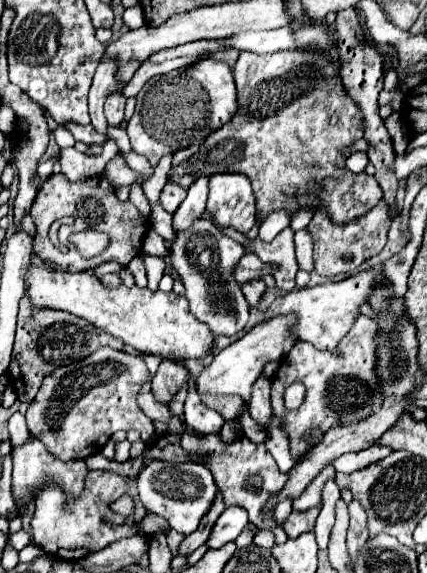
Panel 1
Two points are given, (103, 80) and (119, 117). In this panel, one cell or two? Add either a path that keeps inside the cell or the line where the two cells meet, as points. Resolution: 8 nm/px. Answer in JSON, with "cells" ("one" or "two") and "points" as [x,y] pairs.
{"cells":"two","points":[[109,125],[107,118],[105,117],[104,104],[106,98],[111,93],[120,92]]}

